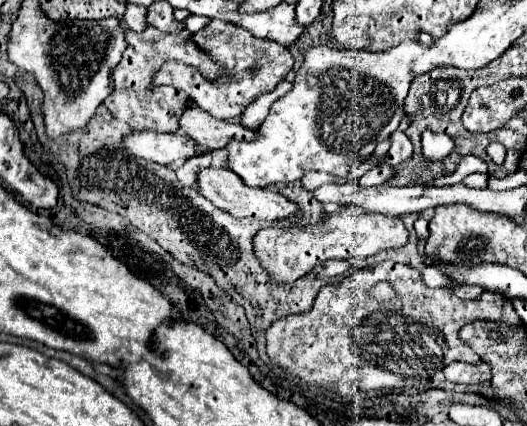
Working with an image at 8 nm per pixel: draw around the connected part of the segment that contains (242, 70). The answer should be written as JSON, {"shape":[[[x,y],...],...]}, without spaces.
{"shape":[[[210,21],[210,25],[194,35],[194,41],[198,47],[202,47],[218,65],[226,69],[226,77],[218,81],[204,79],[196,67],[182,65],[176,61],[166,61],[162,69],[156,71],[152,77],[152,85],[172,85],[184,93],[188,93],[194,103],[214,115],[216,119],[236,119],[242,115],[242,111],[260,95],[270,93],[276,89],[280,81],[284,81],[286,73],[292,69],[292,55],[286,47],[266,41],[266,39],[254,39],[246,29],[224,23],[224,21]]]}

